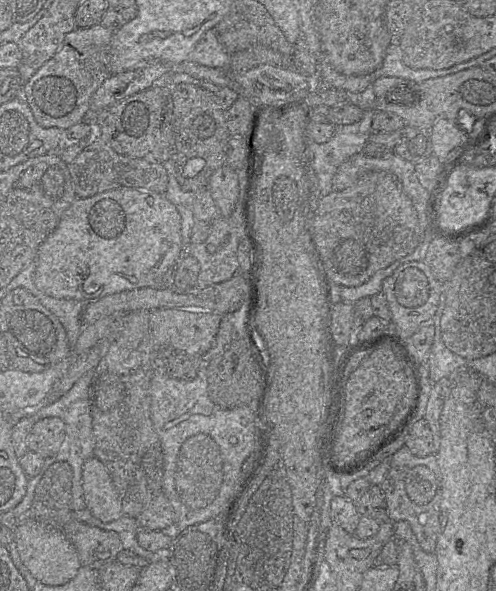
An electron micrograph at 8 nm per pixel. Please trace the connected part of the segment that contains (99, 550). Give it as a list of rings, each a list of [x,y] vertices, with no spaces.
[[[54,462],[36,487],[29,518],[43,525],[59,529],[75,547],[81,565],[100,570],[115,562],[117,554],[124,548],[116,532],[102,530],[74,518],[74,511],[71,509],[72,478],[73,470],[69,463]]]

